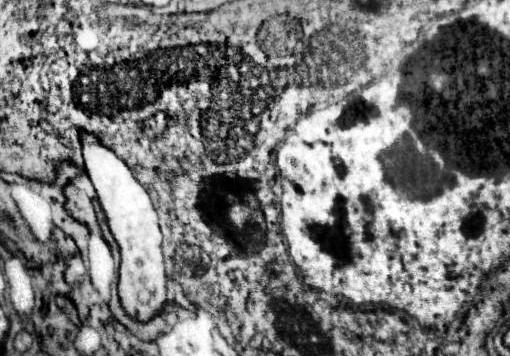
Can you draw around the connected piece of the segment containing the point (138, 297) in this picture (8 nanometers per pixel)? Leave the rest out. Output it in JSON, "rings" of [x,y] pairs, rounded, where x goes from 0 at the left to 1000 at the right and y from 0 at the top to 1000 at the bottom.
{"rings":[[[157,368],[157,402],[161,402],[161,441],[165,441],[165,480],[173,486],[188,548],[192,548],[192,576],[208,610],[208,632],[216,638],[216,654],[224,660],[231,694],[235,694],[235,784],[231,784],[231,829],[239,846],[239,862],[247,879],[271,902],[290,902],[298,896],[325,851],[325,767],[322,767],[322,728],[318,728],[318,654],[310,638],[310,598],[294,565],[290,537],[271,514],[259,469],[235,447],[220,419],[212,419],[184,374]]]}

